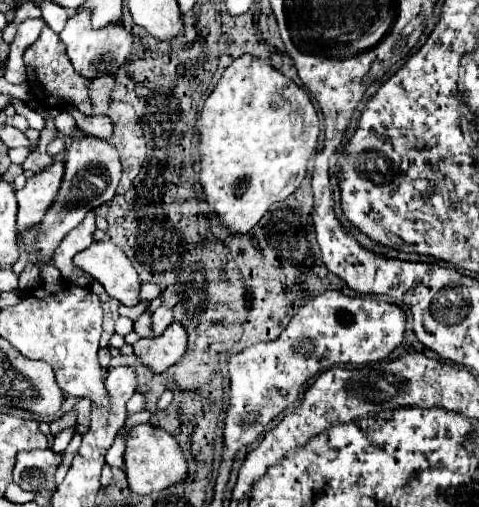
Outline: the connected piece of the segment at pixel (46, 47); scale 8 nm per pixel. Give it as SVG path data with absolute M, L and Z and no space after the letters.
M44 26L40 38L24 50L22 60L24 60L24 66L26 66L28 86L42 106L54 108L54 106L60 106L60 104L72 104L86 116L90 116L94 112L94 106L92 106L92 100L90 100L90 94L88 94L90 80L82 78L74 70L74 66L70 66L70 60L66 58L66 48L62 46L62 40L48 26Z

